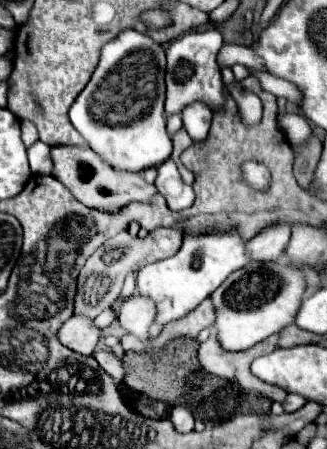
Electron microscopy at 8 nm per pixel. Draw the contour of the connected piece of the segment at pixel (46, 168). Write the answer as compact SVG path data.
M40 140L30 146L28 158L30 158L30 168L32 168L34 174L50 174L52 172L50 150L52 150L52 146L48 146L48 144L40 142Z

